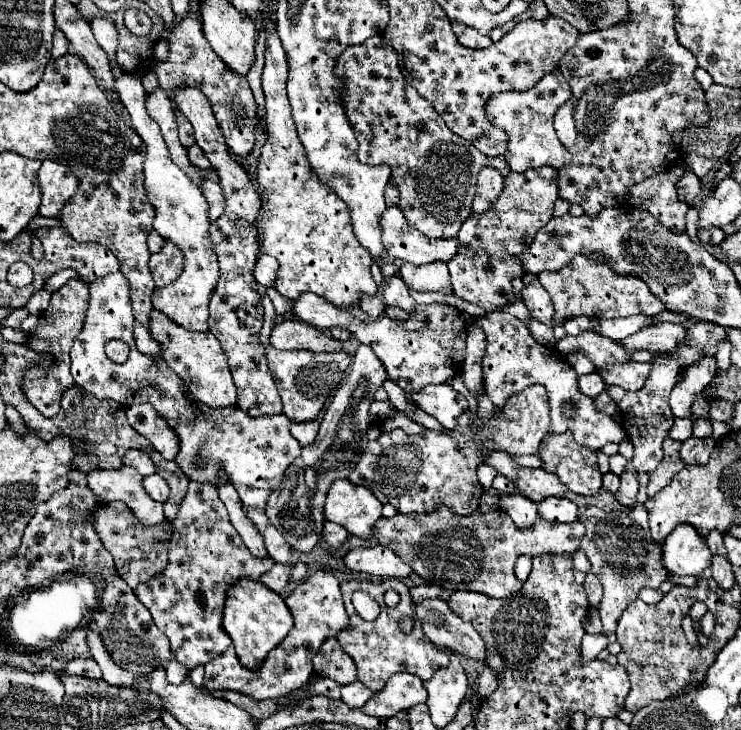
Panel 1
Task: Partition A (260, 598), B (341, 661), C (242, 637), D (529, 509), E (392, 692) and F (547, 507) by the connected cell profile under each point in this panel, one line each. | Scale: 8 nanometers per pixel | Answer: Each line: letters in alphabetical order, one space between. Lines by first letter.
A C
B
D
E
F

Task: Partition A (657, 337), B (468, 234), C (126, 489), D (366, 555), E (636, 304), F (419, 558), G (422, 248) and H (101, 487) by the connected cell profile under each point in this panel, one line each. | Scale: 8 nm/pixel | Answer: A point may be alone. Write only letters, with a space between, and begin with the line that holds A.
A
B
C H
D
E
F
G

